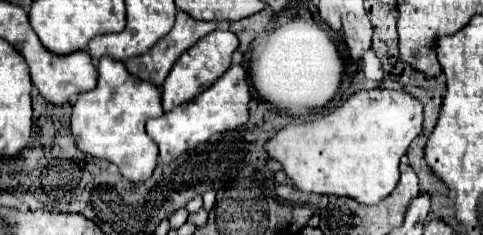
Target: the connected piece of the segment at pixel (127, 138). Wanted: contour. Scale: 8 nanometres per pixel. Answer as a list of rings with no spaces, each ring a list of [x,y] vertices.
[[[102,58],[98,62],[96,88],[80,94],[72,108],[72,136],[84,154],[116,164],[120,174],[130,182],[142,182],[150,178],[158,162],[158,146],[148,138],[144,124],[162,112],[160,90],[156,86],[128,74],[122,62]]]

